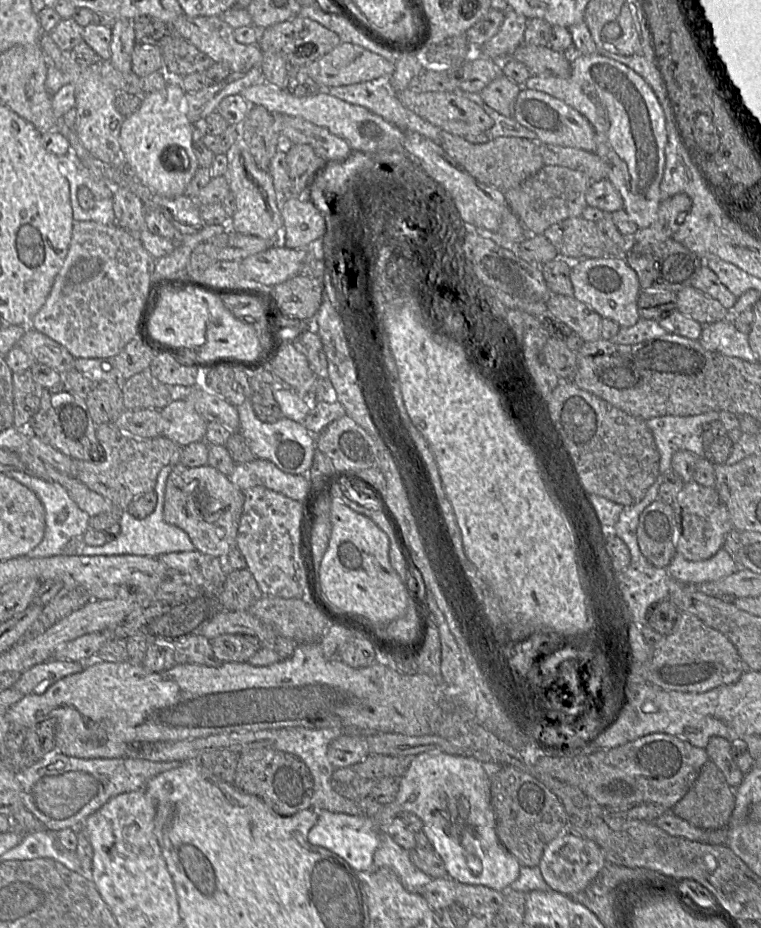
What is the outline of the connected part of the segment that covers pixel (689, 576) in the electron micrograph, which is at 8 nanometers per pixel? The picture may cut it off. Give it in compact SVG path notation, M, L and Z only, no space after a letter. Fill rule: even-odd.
M722 547L712 557L701 561L689 561L676 552L666 567L669 575L682 583L716 581L741 568Z

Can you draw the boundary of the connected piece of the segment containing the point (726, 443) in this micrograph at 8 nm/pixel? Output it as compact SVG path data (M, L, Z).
M719 420L704 425L702 430L704 458L712 464L725 463L734 444L730 439L729 431Z

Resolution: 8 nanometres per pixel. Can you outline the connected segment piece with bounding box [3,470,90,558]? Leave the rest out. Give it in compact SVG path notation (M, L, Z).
M12 470L3 473L33 491L45 509L44 537L40 544L26 554L26 556L31 558L44 558L61 555L65 545L70 539L82 538L84 533L89 529L90 516L77 506L61 485L49 483L32 475L30 472Z

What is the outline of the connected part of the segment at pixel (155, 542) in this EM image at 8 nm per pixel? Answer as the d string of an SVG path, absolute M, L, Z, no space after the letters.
M174 465L164 466L156 480L154 492L157 496L157 503L154 511L144 519L136 519L133 517L128 510L121 512L119 520L120 533L117 538L112 541L106 542L102 546L88 546L83 545L81 548L78 547L76 551L77 556L112 556L112 555L137 555L137 556L149 556L149 557L160 557L163 554L172 552L189 552L194 551L195 546L191 542L188 534L182 529L167 524L163 520L163 506L165 497L165 487L168 476L173 470Z

